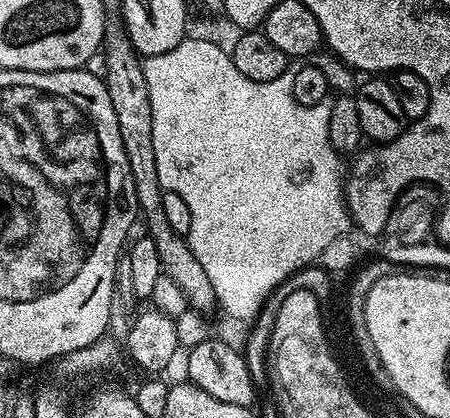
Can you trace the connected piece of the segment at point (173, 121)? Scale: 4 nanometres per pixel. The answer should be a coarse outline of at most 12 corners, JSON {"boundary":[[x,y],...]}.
{"boundary":[[188,37],[142,60],[164,191],[254,321],[352,230],[330,102]]}

